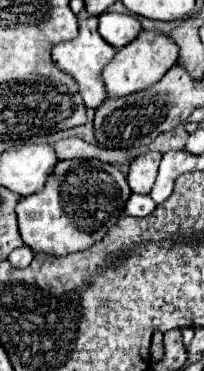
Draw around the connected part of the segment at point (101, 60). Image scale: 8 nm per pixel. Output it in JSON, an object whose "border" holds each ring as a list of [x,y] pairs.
{"border":[[[89,17],[89,19],[83,19],[79,21],[79,37],[73,39],[73,41],[65,41],[65,43],[59,43],[55,49],[53,49],[53,61],[55,65],[65,73],[69,75],[75,75],[75,81],[79,83],[79,93],[85,101],[87,107],[101,107],[105,101],[107,101],[107,91],[103,89],[103,67],[115,57],[117,49],[111,47],[109,43],[105,43],[105,39],[99,35],[97,31],[97,19],[95,17]]]}

